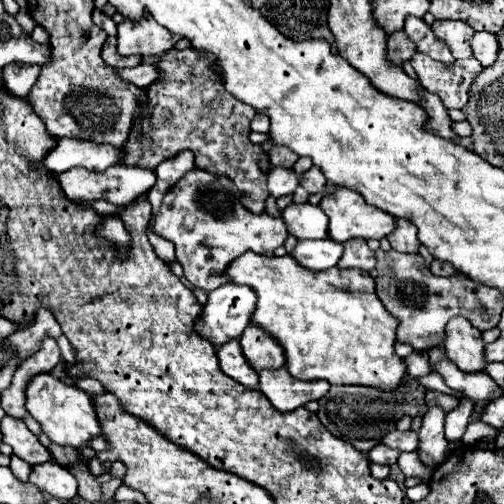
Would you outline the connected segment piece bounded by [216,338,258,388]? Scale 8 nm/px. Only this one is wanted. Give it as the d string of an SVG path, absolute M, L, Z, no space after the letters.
M236 338L222 344L216 354L220 360L220 368L222 368L222 372L226 372L226 376L230 376L232 380L240 382L246 388L258 388L258 372L248 366L248 362L242 354L240 342Z

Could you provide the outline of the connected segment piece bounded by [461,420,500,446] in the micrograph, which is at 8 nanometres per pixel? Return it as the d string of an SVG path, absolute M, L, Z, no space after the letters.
M472 421L468 424L462 437L462 443L466 446L475 444L484 438L496 439L500 430L484 424L482 421Z

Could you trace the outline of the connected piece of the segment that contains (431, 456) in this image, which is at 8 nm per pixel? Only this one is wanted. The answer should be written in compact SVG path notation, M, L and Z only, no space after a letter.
M430 406L424 420L422 420L418 448L422 450L420 460L428 468L442 464L442 460L446 460L446 456L448 456L448 442L444 438L444 418L446 418L444 408Z

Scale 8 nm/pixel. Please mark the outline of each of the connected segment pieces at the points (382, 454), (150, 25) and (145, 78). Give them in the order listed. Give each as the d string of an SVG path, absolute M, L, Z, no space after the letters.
M378 444L378 446L374 446L374 448L368 452L368 458L370 458L370 462L392 466L392 464L396 464L398 454L400 454L398 450L388 448L388 446L384 446L384 444Z
M146 16L140 22L120 22L116 38L120 56L158 56L174 48L174 44L180 40L180 36L162 28L152 16Z
M138 64L134 68L118 70L118 78L126 80L130 84L136 84L140 88L146 88L146 86L150 86L158 78L158 72L156 72L154 64Z

